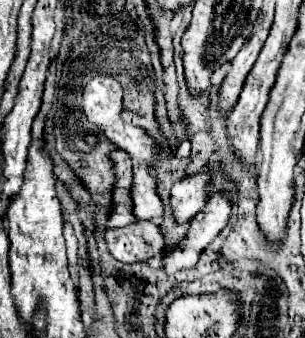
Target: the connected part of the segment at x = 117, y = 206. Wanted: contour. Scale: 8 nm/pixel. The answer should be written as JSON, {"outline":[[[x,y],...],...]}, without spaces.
{"outline":[[[132,170],[130,176],[118,176],[114,182],[114,194],[112,194],[112,212],[108,216],[106,228],[120,228],[136,222],[132,216],[132,198],[130,198],[130,186],[132,186]]]}

